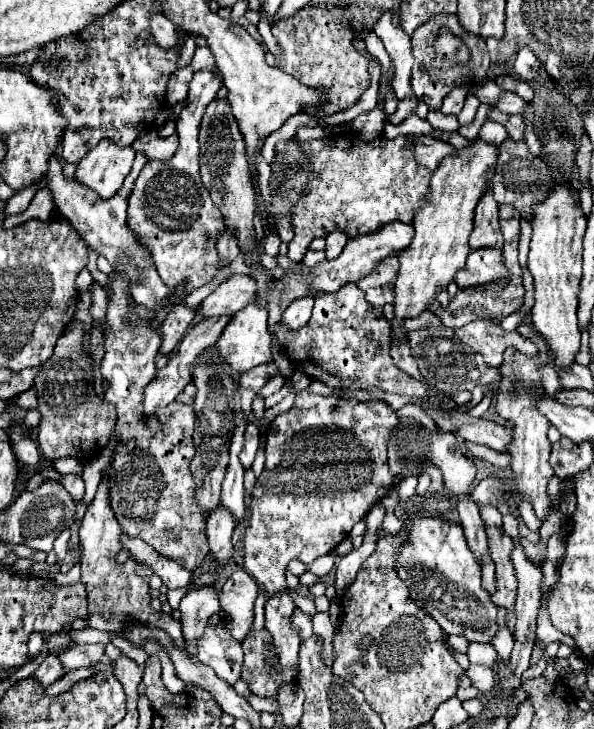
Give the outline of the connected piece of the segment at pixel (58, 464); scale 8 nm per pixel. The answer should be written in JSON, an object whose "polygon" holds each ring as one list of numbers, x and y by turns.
{"polygon":[[63,457,52,464,52,468,58,471,63,477,72,475,82,475,84,471,84,463,82,461,72,461,72,457]]}

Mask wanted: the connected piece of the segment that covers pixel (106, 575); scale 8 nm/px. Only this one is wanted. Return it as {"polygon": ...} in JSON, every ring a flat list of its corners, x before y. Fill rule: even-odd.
{"polygon":[[102,479,98,493,96,493,92,505,86,509,86,517,80,527,80,545,84,549,82,583,86,585,86,595,88,595,88,617,86,617,88,627,100,629,100,631,120,631,120,629,124,629,124,623,128,619,136,619,144,625,164,629,172,637,172,641,176,641,176,645,180,645,184,649,184,645,182,645,184,637,180,637,180,631,176,631,176,627,180,627,178,625,180,621,172,619,170,615,166,615,162,611,154,611,150,607,150,597,146,597,148,579,136,575,136,567,140,563,134,559,128,559,124,565,116,565,116,555,122,549,120,535,122,535,122,529,108,505,108,481]]}

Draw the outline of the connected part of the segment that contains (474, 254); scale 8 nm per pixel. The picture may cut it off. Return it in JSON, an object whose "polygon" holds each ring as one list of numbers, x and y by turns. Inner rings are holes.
{"polygon":[[476,249,470,251,464,269,456,273,454,281,458,283,458,287,468,287,474,283,488,283,504,275,506,275,506,267,502,265,500,249]]}

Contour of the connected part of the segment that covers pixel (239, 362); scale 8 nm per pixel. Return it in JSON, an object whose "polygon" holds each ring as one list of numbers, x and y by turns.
{"polygon":[[254,263,250,265,256,271,252,273,252,277,258,281,258,301,244,307,240,313,236,313,230,321,230,325,224,329,220,341,216,343,216,351,218,351,218,363,228,365,232,369,232,373,246,373,258,365,266,365,272,361,272,341,270,341,270,333,268,333,268,313,266,313,266,283,270,281,270,277,264,273,264,267]]}

